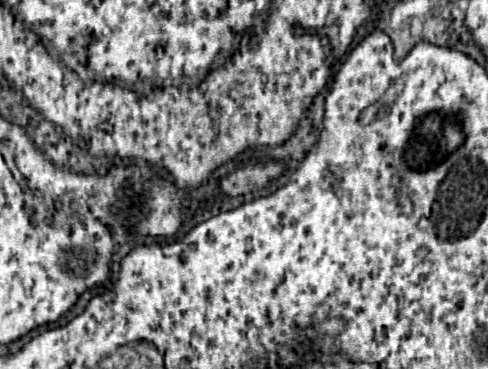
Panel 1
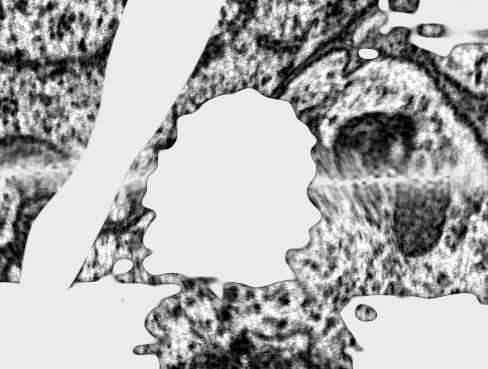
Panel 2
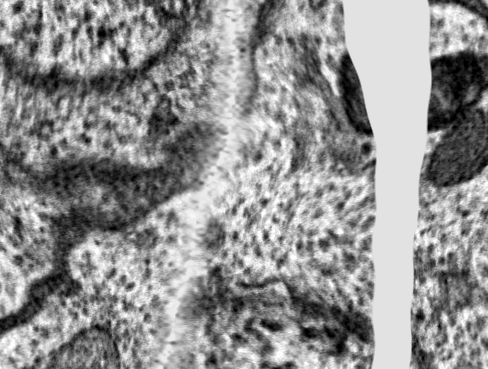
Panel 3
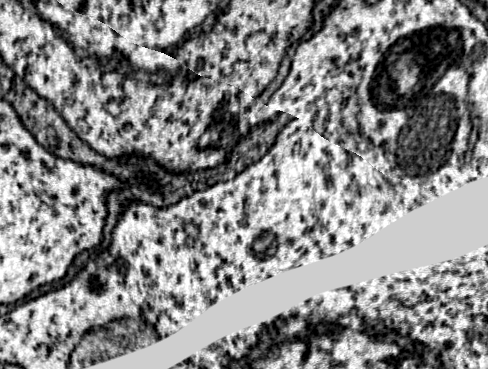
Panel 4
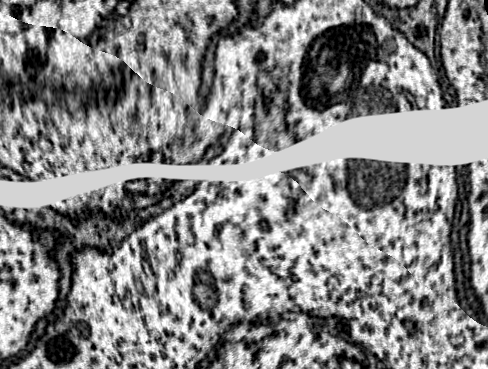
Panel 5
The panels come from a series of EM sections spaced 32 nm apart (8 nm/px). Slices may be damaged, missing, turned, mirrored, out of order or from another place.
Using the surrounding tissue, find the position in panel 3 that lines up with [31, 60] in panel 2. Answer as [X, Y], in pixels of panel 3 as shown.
[71, 72]

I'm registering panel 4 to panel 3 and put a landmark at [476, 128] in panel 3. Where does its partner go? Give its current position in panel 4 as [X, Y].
[436, 109]

